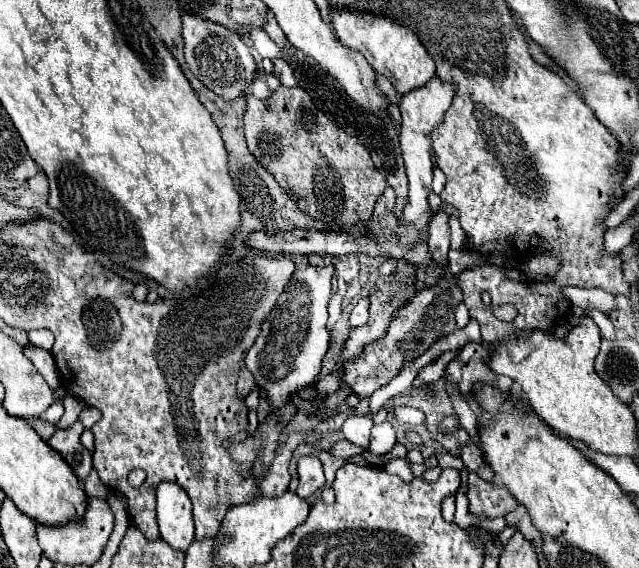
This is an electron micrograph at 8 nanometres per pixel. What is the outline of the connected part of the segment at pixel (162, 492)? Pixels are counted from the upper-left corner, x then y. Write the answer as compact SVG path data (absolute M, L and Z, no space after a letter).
M172 481L160 483L156 487L158 499L158 527L162 539L178 551L186 551L194 539L194 521L192 521L192 503L188 493Z

